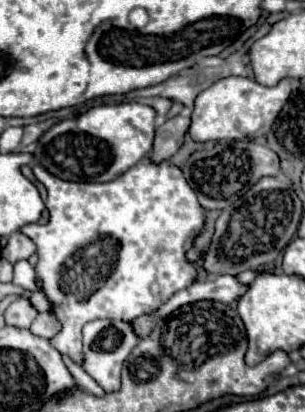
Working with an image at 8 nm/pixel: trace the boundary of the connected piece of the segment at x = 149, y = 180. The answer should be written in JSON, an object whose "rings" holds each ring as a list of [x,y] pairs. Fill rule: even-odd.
{"rings":[[[144,156],[134,168],[104,184],[60,180],[40,164],[34,164],[32,172],[48,190],[50,222],[46,226],[26,224],[20,230],[36,244],[40,290],[60,320],[60,332],[50,344],[80,364],[84,324],[98,318],[132,320],[156,310],[196,280],[196,266],[186,260],[186,252],[202,232],[206,212],[180,168],[170,160],[154,162]],[[94,242],[96,260],[72,260],[72,254]]]}

